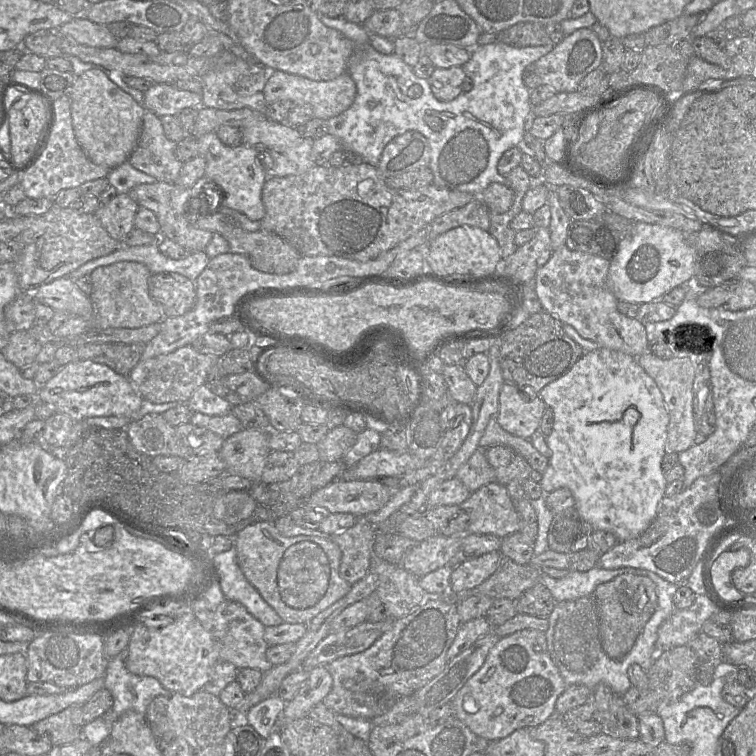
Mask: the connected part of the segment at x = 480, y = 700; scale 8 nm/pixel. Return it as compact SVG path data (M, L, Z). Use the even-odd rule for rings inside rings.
M524 629L499 639L481 668L464 684L452 701L453 716L474 734L495 742L520 728L534 728L555 714L556 700L566 684L547 649L545 632Z

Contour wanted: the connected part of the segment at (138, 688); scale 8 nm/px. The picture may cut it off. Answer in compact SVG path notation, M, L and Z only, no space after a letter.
M127 648L119 655L110 658L104 674L105 687L113 697L112 710L117 719L127 711L135 711L145 715L149 703L156 696L171 696L173 693L166 690L161 683L151 676L140 676L132 674L126 668Z

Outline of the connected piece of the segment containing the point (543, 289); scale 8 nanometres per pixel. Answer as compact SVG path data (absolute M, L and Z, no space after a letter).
M566 244L552 252L548 262L544 264L535 276L535 291L542 304L543 311L559 319L562 323L571 325L580 336L594 341L599 348L608 348L639 357L650 351L645 325L636 318L629 318L618 309L618 299L608 289L608 271L611 261L599 256L570 250Z

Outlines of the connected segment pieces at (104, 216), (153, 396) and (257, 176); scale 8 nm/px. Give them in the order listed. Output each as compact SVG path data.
M117 194L93 214L111 238L121 241L134 227L140 206L129 194Z
M188 345L168 354L140 360L127 378L139 395L152 403L186 403L198 387L208 383L208 375L216 359L217 357L199 353Z
M215 133L198 138L199 155L206 161L205 176L218 191L223 207L244 214L251 221L261 221L265 215L262 203L262 188L267 180L267 171L261 166L257 151L241 144L229 147L220 142Z

